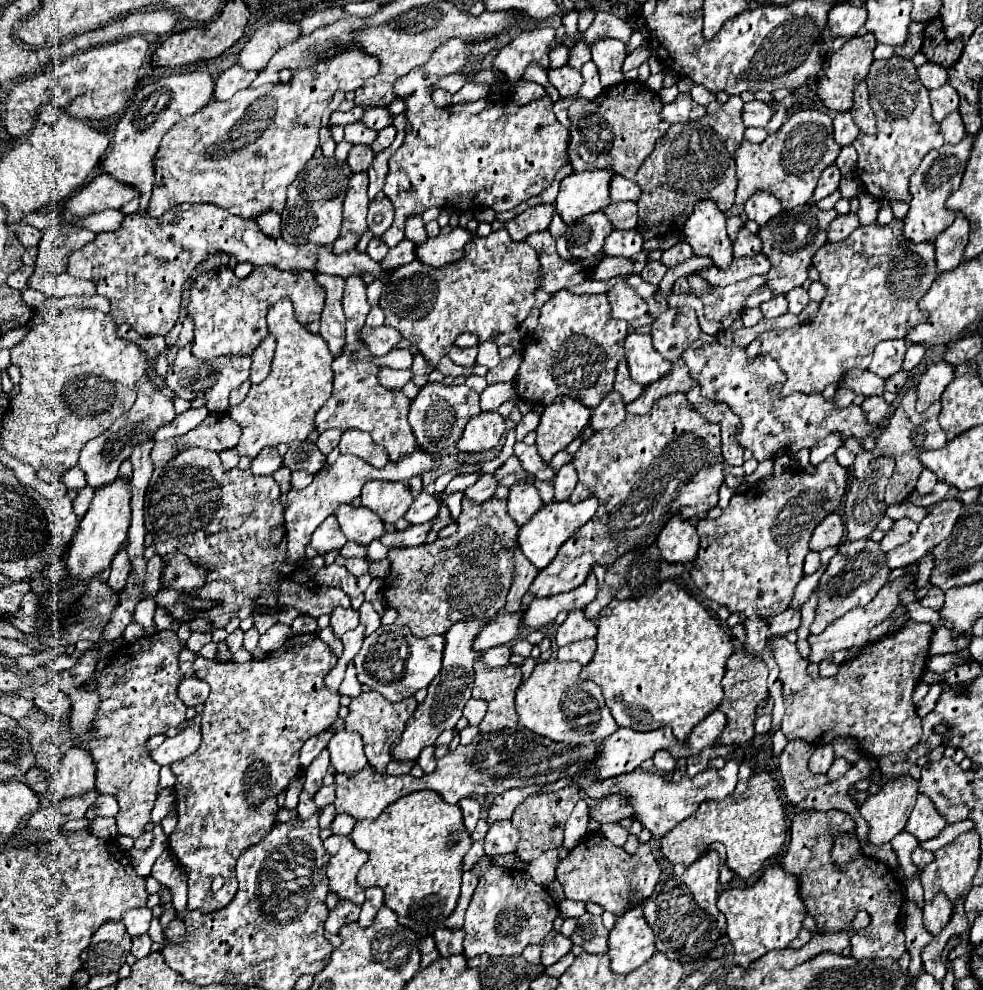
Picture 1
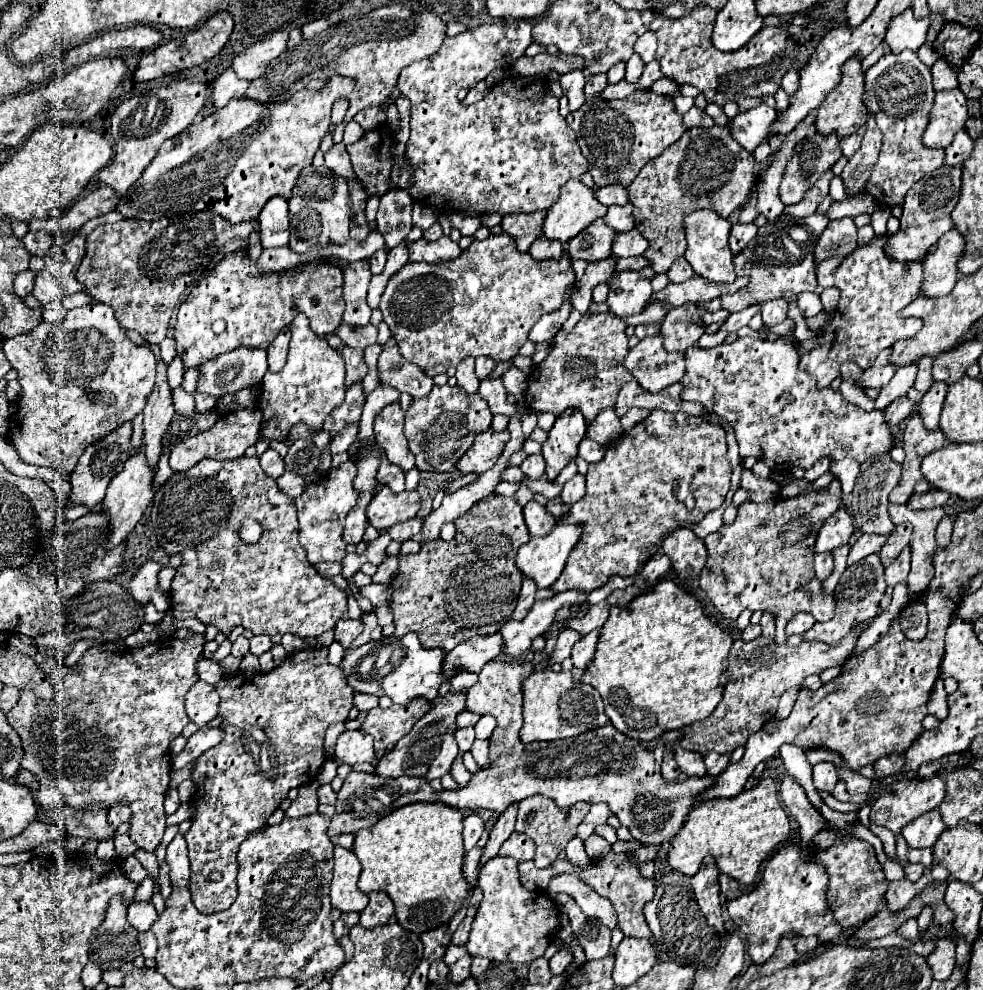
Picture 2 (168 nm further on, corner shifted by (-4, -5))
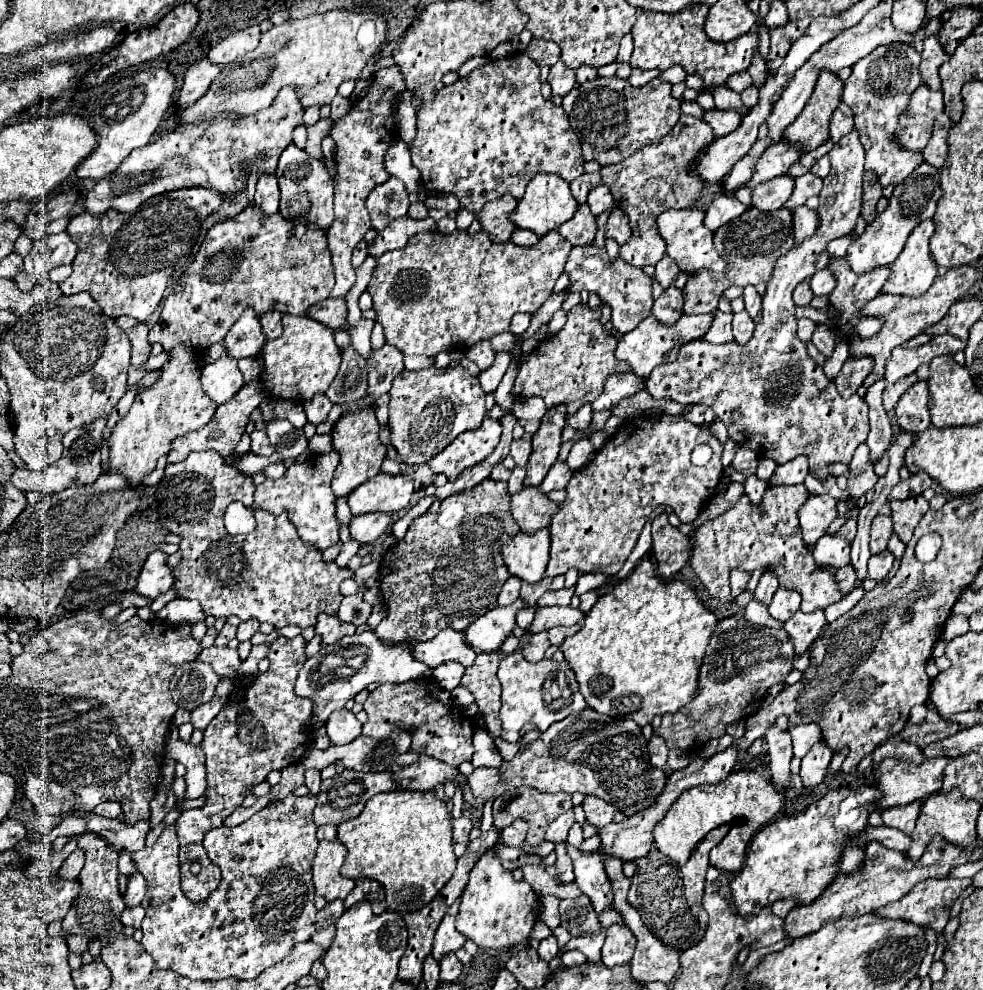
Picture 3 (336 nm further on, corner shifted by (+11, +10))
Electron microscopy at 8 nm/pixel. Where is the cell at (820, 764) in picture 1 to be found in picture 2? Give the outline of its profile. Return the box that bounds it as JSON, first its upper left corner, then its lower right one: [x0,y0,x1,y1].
[814,761,838,793]

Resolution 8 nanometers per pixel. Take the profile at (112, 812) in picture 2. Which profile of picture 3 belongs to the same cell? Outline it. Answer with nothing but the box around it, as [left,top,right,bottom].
[93,802,121,818]

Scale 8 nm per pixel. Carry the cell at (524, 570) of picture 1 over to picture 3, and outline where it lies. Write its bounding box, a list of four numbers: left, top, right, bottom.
[497,576,521,606]

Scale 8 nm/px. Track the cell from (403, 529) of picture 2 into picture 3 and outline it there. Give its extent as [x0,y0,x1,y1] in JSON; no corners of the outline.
[349,514,391,546]

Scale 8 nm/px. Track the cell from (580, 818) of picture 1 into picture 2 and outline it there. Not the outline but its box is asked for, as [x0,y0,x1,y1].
[566,837,590,865]

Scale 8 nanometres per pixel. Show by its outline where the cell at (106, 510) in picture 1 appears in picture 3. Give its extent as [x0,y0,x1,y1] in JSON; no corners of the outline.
[109,344,217,488]

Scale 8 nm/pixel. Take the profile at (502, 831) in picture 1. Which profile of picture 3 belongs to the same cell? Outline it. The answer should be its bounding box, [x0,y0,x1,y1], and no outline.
[501,820,527,846]

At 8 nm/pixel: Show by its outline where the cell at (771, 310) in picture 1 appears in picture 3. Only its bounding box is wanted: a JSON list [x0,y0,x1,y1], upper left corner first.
[743,286,761,318]

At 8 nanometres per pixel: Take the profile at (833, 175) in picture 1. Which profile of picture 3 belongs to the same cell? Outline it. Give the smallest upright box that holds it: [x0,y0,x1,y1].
[751,176,795,212]

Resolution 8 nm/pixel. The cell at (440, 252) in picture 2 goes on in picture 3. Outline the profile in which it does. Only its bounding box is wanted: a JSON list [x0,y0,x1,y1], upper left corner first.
[369,216,435,258]

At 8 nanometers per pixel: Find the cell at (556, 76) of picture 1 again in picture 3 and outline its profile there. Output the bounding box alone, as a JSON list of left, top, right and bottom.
[549,60,577,96]

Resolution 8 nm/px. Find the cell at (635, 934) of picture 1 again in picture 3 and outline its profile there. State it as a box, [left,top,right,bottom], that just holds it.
[603,924,635,968]

